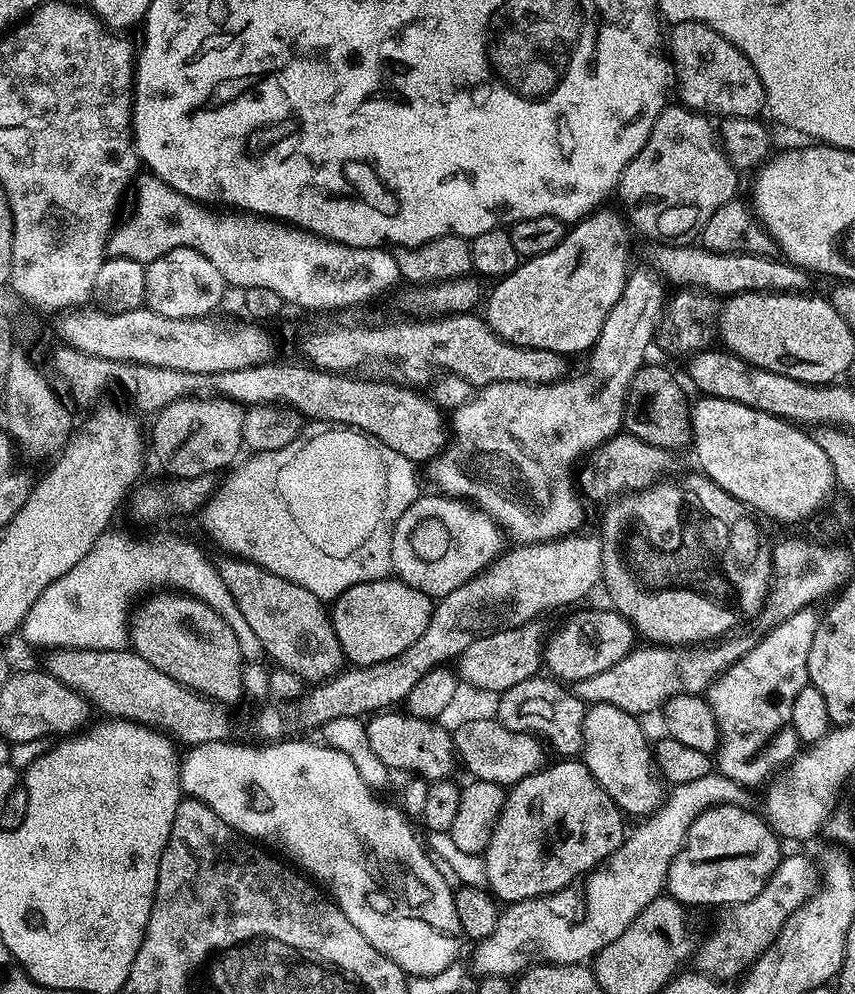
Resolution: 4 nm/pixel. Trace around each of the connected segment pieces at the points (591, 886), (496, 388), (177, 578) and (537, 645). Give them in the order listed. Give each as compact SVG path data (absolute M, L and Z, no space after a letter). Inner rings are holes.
M716 770L706 778L675 785L667 793L661 808L637 823L640 825L625 835L618 850L588 873L588 889L584 892L584 921L581 924L574 922L571 915L566 920L556 916L556 924L552 924L552 936L556 936L556 940L552 940L552 948L540 948L540 936L536 936L536 932L544 932L544 928L536 928L536 924L544 920L544 916L540 916L540 904L528 904L525 900L508 904L501 911L494 934L475 947L479 975L512 978L529 966L579 964L595 957L597 952L610 946L610 942L614 942L618 934L622 934L622 930L626 930L626 926L630 926L630 922L634 922L634 918L638 918L638 914L642 914L642 910L654 902L654 898L665 891L670 866L682 850L688 828L701 813L718 804L743 805L744 795L746 792L741 785L721 776ZM564 928L568 928L568 932L564 932Z
M636 267L629 271L622 298L618 298L618 302L614 302L614 310L606 314L602 334L598 334L595 346L587 353L588 365L577 376L568 374L552 384L485 384L470 402L455 409L450 416L454 441L446 452L452 461L440 476L440 484L444 487L441 489L447 495L474 501L495 517L507 533L513 532L520 542L556 540L579 529L576 527L584 520L584 508L574 489L573 477L572 480L568 477L568 469L572 460L579 461L621 431L628 386L637 370L644 367L649 359L648 347L653 347L660 320L664 317L664 286L666 284L659 271Z
M109 530L100 536L98 542L94 542L90 554L86 554L86 558L82 558L82 562L78 562L74 570L66 570L62 578L50 582L50 586L46 586L46 590L38 594L38 602L30 606L22 625L24 640L36 648L48 648L47 650L59 648L127 649L130 644L128 638L130 603L128 604L128 599L131 598L132 592L140 592L143 588L150 587L151 584L171 586L173 589L183 590L187 595L197 596L228 623L230 630L234 630L238 638L240 655L245 661L251 662L262 656L257 635L250 630L249 623L243 618L238 603L230 594L229 587L222 582L222 577L218 574L209 554L207 556L198 545L191 544L188 540L130 540L115 530Z
M539 619L517 628L507 628L501 632L491 632L488 636L478 638L466 646L466 650L458 658L458 676L463 683L482 690L497 693L510 690L510 686L518 686L518 682L526 682L537 675L545 663L546 636Z

